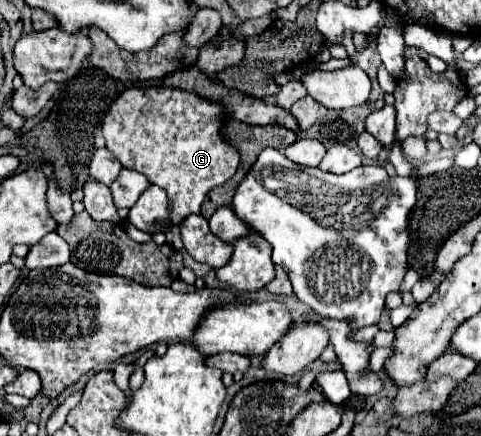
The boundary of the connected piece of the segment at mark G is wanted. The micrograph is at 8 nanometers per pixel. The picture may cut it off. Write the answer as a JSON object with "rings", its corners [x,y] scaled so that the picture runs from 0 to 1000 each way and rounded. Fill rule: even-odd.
{"rings":[[[266,202],[216,266],[212,307],[220,339],[266,390],[299,399],[312,422],[349,440],[358,514],[374,514],[395,491],[416,491],[428,445],[486,404],[499,358],[466,326],[457,289],[462,243],[407,216],[362,202]]]}

